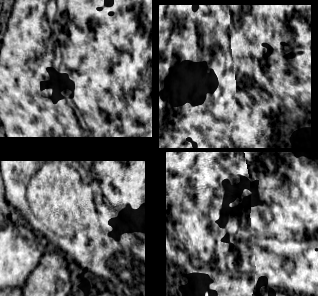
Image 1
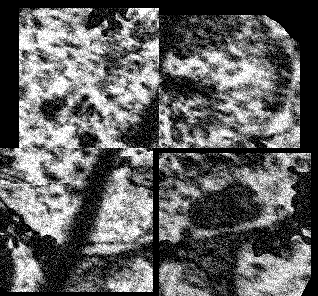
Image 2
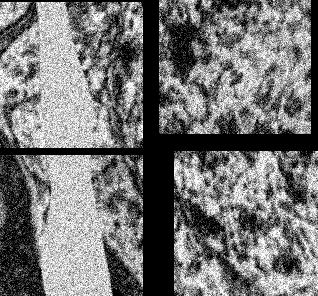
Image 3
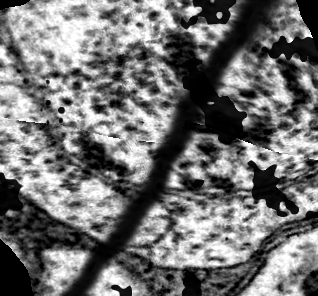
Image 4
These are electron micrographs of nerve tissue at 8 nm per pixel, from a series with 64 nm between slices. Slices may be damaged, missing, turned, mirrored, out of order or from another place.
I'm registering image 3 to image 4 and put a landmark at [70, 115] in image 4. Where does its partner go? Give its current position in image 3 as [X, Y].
[255, 273]

